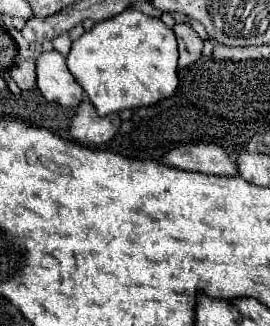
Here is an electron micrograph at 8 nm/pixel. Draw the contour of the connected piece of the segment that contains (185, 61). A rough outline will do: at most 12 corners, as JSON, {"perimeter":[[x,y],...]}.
{"perimeter":[[189,22],[175,24],[179,68],[197,62],[203,40]]}

